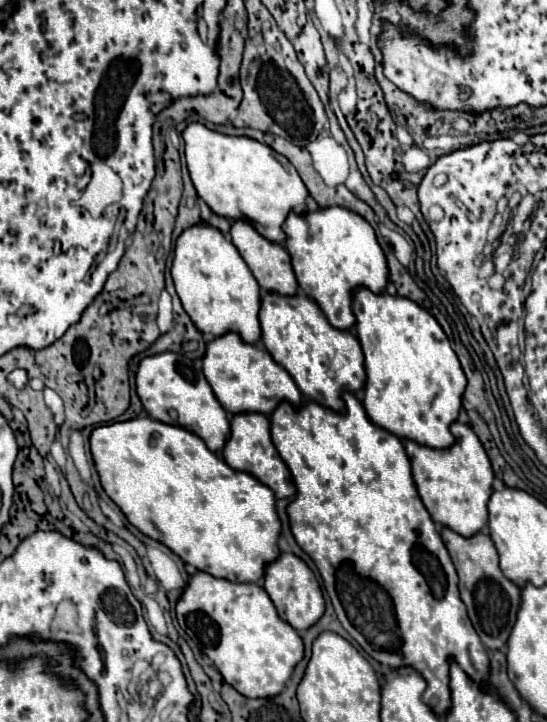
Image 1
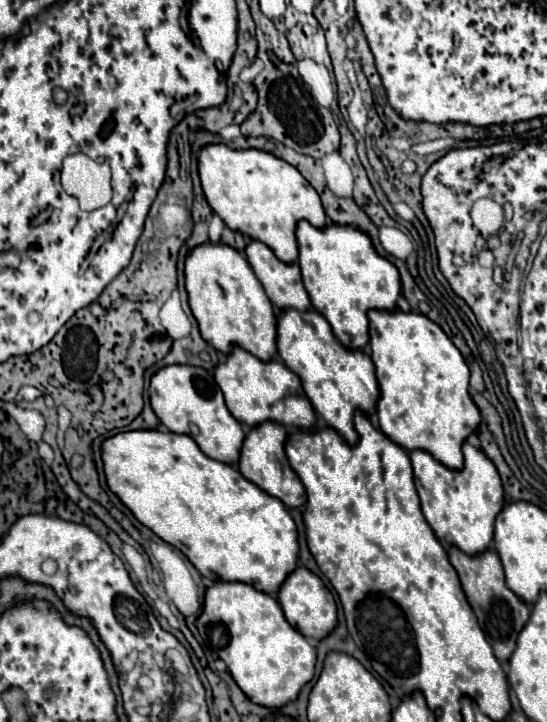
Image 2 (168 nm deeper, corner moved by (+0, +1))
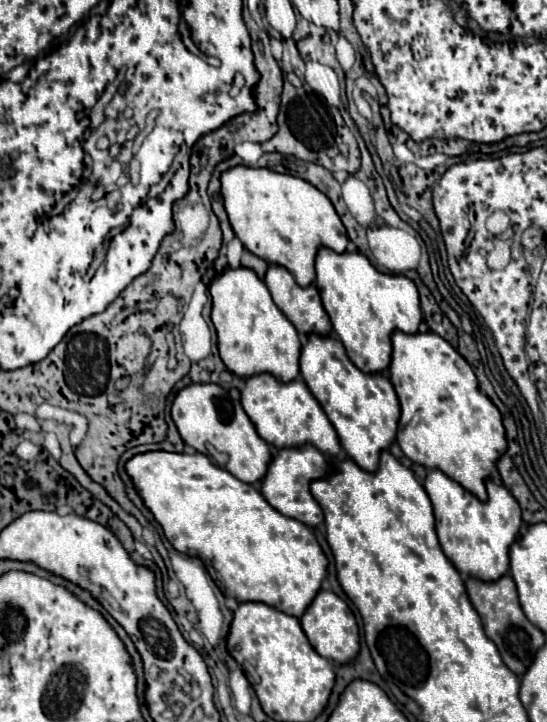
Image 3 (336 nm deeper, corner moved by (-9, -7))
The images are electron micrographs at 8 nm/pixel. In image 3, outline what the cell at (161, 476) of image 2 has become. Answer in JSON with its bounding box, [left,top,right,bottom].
[126,450,328,616]

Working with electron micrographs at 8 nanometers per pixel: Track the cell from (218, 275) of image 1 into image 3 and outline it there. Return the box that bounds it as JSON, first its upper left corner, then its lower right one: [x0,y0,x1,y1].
[210,268,300,382]

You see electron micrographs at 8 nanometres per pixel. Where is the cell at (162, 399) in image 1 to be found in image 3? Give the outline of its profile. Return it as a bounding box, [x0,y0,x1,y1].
[170,384,272,484]

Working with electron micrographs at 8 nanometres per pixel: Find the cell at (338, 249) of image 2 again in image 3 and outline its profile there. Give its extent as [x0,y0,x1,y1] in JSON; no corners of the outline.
[314,248,422,372]

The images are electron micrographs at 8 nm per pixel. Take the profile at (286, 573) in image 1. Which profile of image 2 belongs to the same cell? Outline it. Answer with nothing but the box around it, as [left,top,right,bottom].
[277,568,337,642]

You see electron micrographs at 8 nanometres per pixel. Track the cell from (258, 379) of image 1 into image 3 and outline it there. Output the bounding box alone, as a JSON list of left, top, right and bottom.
[240,374,340,458]

